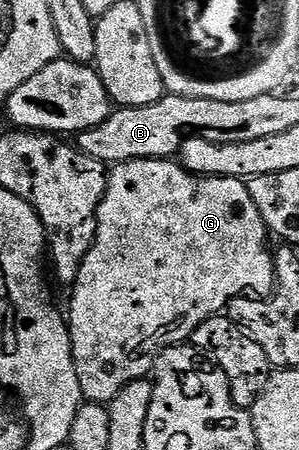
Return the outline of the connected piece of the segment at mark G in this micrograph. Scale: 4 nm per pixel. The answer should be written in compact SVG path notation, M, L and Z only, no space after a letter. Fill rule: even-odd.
M134 159L114 164L107 177L107 188L103 194L103 200L97 209L95 240L85 261L81 261L81 269L70 288L72 291L69 326L73 345L73 365L77 369L77 381L81 381L81 393L84 400L89 403L110 404L111 399L117 397L117 393L125 385L152 374L153 352L156 349L186 344L191 334L205 320L220 314L233 299L246 296L248 293L255 297L270 296L277 284L275 257L272 248L270 246L267 248L267 239L269 240L269 232L265 221L257 205L253 205L253 197L249 197L249 189L242 179L193 175L186 167L171 159Z

